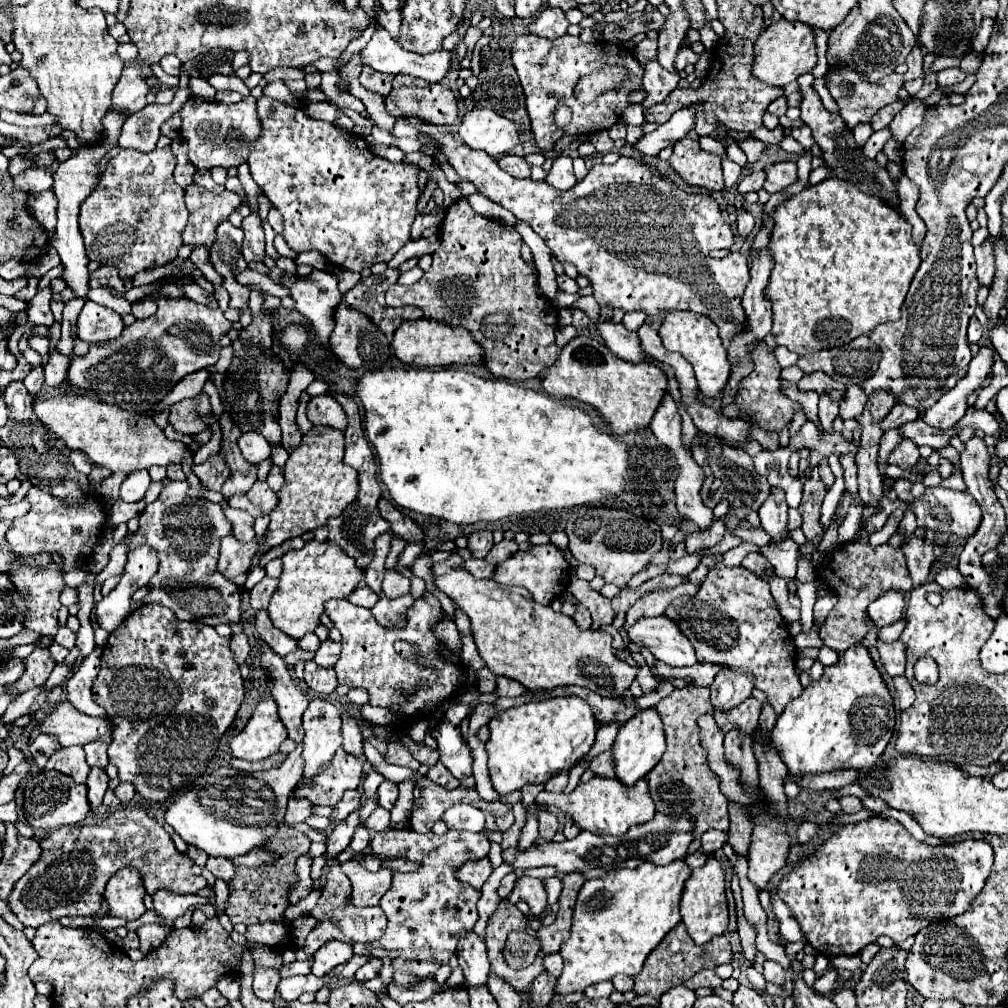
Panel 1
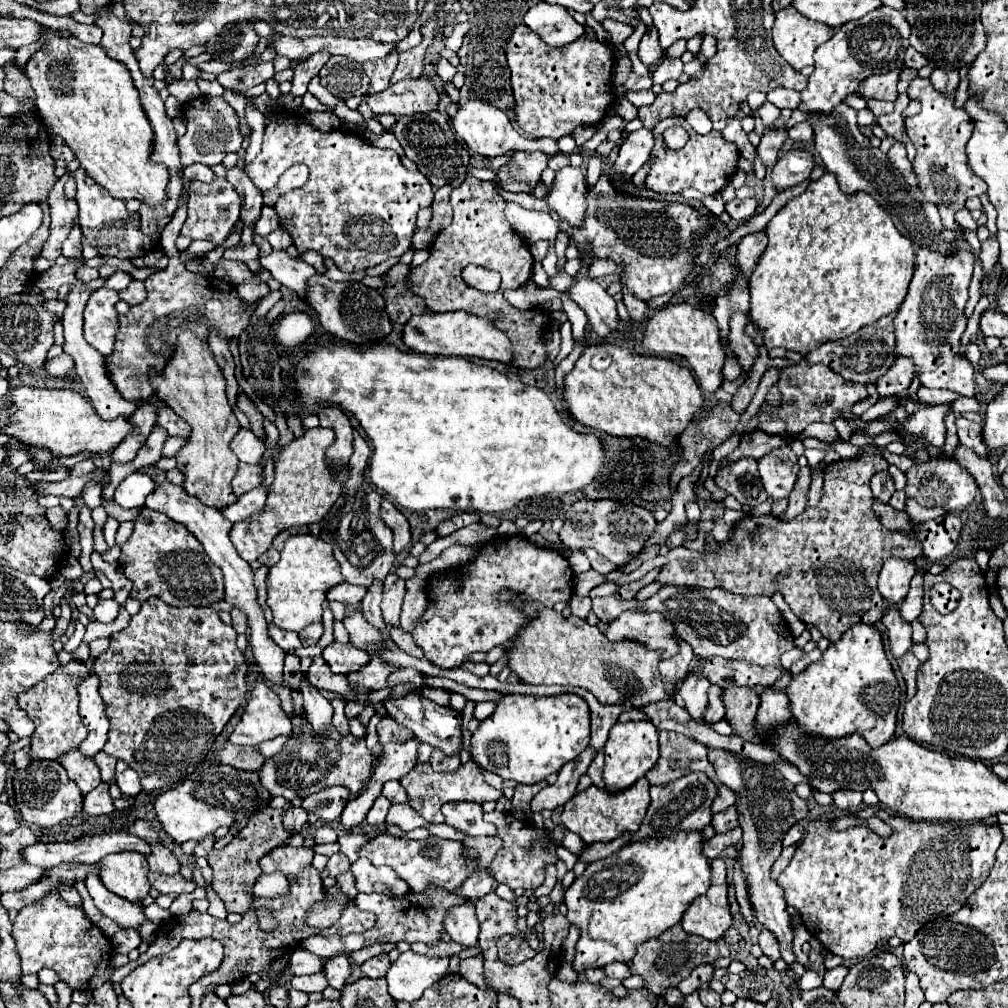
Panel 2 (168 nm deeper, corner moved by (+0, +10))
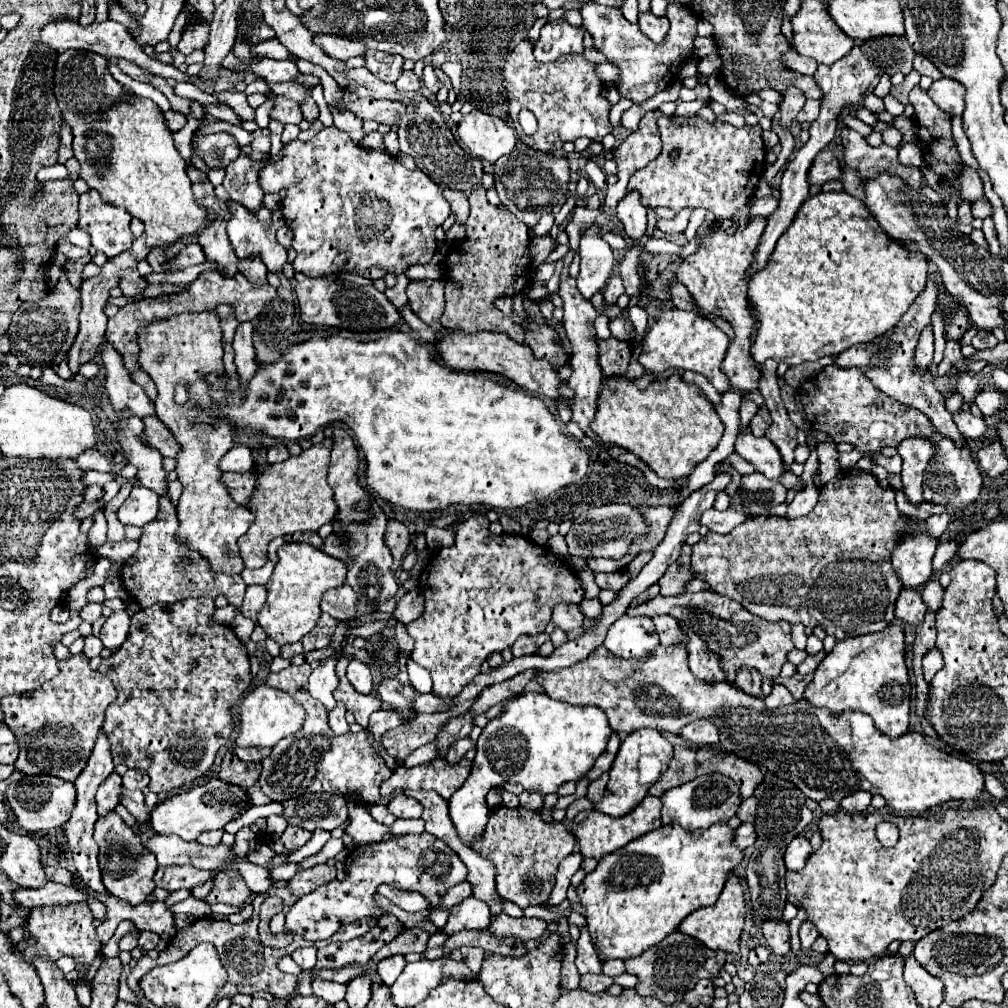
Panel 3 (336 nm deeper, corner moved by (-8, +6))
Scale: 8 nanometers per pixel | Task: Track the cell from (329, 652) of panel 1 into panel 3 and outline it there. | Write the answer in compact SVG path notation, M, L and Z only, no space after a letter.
M352 660L348 664L348 680L352 682L352 686L360 692L360 694L372 694L372 674L370 674L370 668L364 664L364 662L358 662L358 660Z

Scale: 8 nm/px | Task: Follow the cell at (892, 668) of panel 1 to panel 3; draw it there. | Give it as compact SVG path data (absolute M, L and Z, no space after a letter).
M904 588L900 592L900 598L896 602L896 618L900 618L906 624L918 626L924 620L926 610L928 610L928 606L924 604L920 590Z

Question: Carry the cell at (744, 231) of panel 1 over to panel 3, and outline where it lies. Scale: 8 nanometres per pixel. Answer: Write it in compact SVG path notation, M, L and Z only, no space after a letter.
M774 196L758 198L758 200L754 200L754 204L752 204L752 212L754 212L756 216L764 216L764 218L768 218L776 208L778 208L778 200L776 200Z

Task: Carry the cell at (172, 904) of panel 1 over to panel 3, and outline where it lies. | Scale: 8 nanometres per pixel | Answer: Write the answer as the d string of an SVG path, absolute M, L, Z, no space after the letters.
M158 866L154 874L156 886L170 892L180 888L194 888L198 884L204 884L210 878L212 878L212 872L190 868L190 866Z

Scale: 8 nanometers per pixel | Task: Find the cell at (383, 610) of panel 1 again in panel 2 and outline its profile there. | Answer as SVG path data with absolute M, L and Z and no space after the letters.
M386 624L386 628L388 628L388 632L390 632L390 638L392 638L406 654L416 656L416 658L422 658L422 656L424 656L424 652L420 652L420 648L416 648L416 644L414 644L410 632L402 630L400 626L390 626L390 624Z

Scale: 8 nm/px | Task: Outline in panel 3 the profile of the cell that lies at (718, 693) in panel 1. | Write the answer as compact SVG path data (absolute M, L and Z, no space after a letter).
M694 720L692 724L684 726L682 732L680 732L680 738L684 738L686 742L690 742L690 746L710 746L710 744L716 744L718 742L718 730L716 726L712 726L710 720Z

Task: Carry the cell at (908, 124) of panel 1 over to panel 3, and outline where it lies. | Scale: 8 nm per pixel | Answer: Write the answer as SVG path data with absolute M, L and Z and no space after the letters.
M910 142L900 148L900 162L902 164L910 164L914 168L920 168L922 160L924 160L924 154L916 142Z

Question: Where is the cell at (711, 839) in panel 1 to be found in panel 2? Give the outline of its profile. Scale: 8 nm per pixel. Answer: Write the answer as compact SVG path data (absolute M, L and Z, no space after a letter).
M732 806L732 808L728 808L726 812L714 814L714 816L712 816L712 826L714 826L716 834L724 834L724 832L736 828L736 826L738 826L738 812L736 812L736 808Z

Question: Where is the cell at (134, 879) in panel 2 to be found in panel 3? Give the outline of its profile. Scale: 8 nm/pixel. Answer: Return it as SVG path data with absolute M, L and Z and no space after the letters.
M110 812L108 816L98 818L94 840L100 846L98 860L100 860L102 884L106 886L106 890L112 896L116 896L116 898L120 898L132 906L142 904L146 900L146 896L152 894L152 890L154 890L152 876L158 868L156 858L144 848L142 838L138 834L134 834L134 830L130 826L126 826L124 820L116 812Z

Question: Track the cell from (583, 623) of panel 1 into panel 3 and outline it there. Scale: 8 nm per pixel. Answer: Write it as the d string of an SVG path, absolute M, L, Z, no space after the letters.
M556 604L556 608L552 610L552 622L554 626L562 628L564 632L568 630L576 630L582 626L584 616L580 614L576 604Z

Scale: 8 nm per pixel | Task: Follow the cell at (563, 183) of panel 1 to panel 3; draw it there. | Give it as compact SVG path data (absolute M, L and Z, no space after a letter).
M584 238L580 242L578 254L582 258L580 274L576 278L578 290L584 298L590 300L592 294L600 292L606 286L614 266L614 256L610 246L598 238Z

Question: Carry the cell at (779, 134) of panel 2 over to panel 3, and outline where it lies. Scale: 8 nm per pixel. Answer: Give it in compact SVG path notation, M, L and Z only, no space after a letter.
M786 88L784 92L784 102L782 102L782 122L784 126L790 126L796 114L802 110L806 102L806 96L798 92L798 88Z

